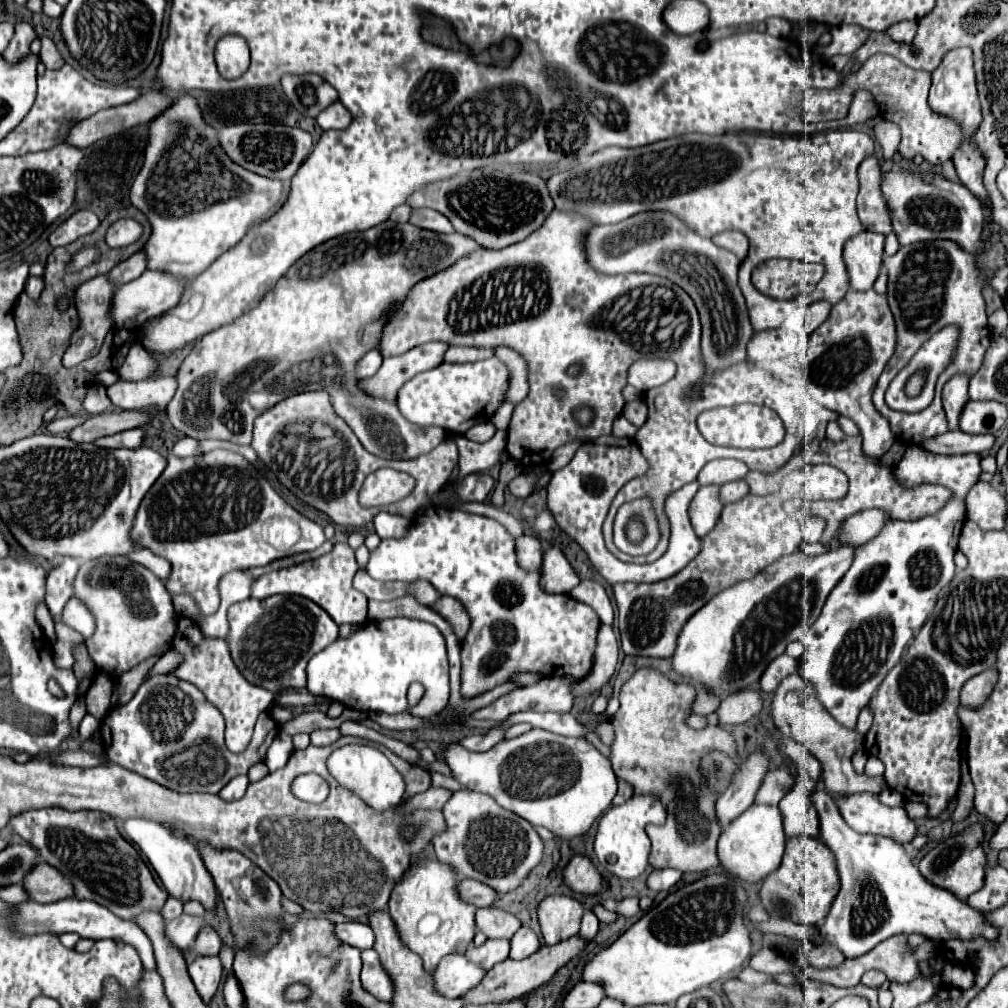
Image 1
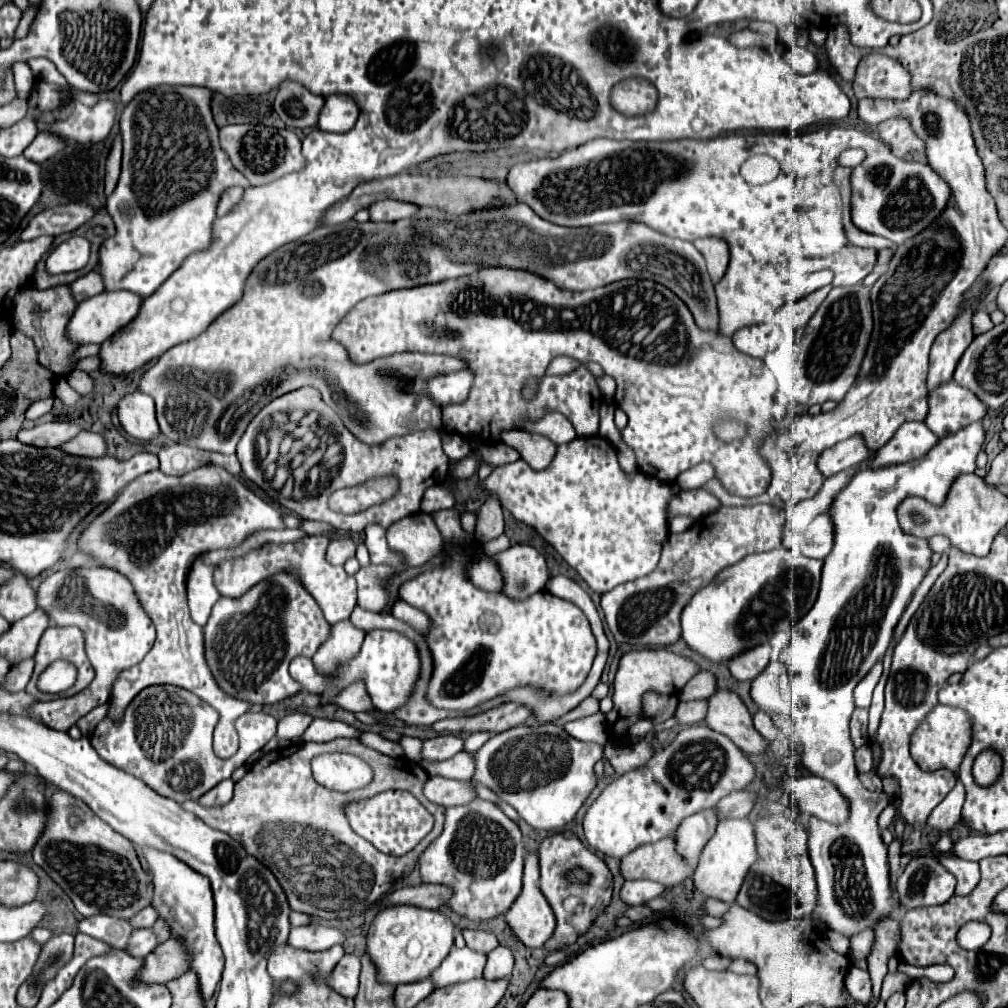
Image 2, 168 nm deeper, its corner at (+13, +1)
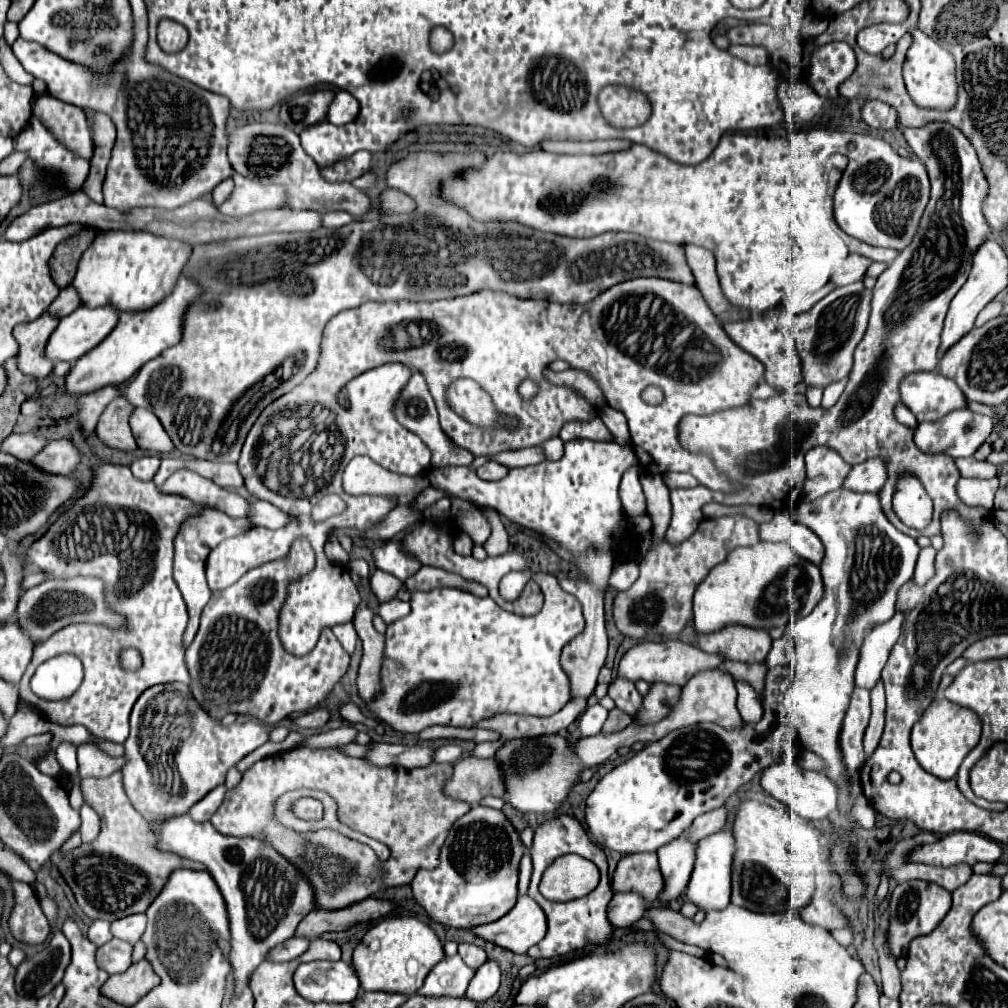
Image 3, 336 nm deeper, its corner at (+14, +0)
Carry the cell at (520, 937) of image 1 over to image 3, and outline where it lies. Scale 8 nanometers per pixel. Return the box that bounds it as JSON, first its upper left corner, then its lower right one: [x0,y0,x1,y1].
[465,961,501,1003]

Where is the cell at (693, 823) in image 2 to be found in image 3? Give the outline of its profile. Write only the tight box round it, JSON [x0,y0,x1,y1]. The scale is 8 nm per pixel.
[657,835,695,903]

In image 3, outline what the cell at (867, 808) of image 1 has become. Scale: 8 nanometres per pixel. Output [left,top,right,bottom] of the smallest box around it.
[761,757,837,819]

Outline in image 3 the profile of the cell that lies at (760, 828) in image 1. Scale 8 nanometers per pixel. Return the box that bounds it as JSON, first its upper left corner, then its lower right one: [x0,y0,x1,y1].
[685,831,733,911]

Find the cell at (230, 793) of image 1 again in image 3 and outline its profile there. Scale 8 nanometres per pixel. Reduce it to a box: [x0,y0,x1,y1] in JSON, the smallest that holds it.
[189,785,225,821]

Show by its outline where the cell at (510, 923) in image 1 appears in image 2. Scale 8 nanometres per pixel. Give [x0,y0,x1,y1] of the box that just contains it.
[462,928,498,952]

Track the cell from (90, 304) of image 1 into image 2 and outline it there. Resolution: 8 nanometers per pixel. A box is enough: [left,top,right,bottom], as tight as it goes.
[14,284,78,376]

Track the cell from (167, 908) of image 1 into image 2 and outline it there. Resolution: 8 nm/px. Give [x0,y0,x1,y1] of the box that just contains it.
[130,906,158,928]

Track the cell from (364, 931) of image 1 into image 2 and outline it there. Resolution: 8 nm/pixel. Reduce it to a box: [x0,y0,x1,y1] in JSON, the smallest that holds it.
[288,924,346,950]

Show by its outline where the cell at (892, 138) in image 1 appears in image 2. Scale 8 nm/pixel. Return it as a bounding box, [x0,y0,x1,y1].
[838,150,866,168]

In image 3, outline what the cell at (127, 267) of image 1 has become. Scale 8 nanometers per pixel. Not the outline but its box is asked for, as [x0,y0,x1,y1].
[47,285,79,319]

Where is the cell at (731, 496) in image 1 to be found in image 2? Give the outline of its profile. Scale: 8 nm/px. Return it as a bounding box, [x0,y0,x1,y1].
[670,488,720,518]

